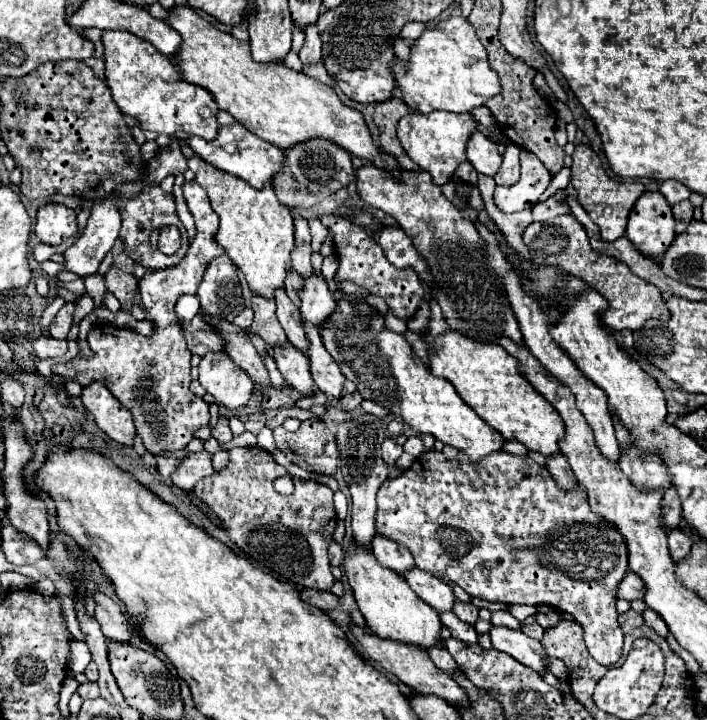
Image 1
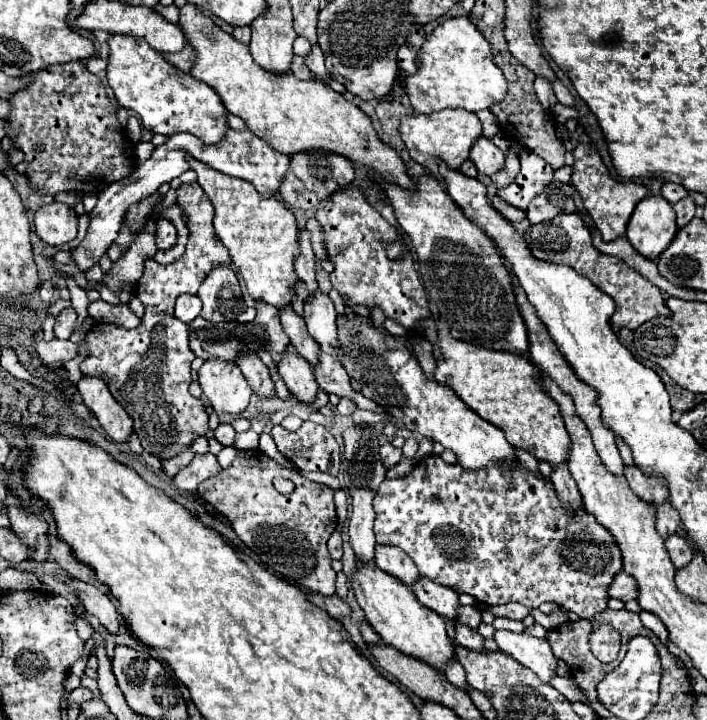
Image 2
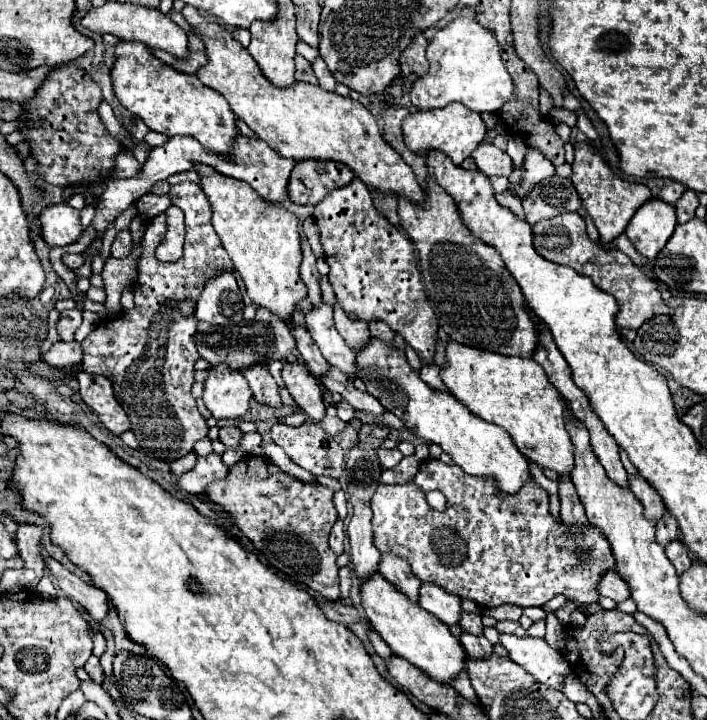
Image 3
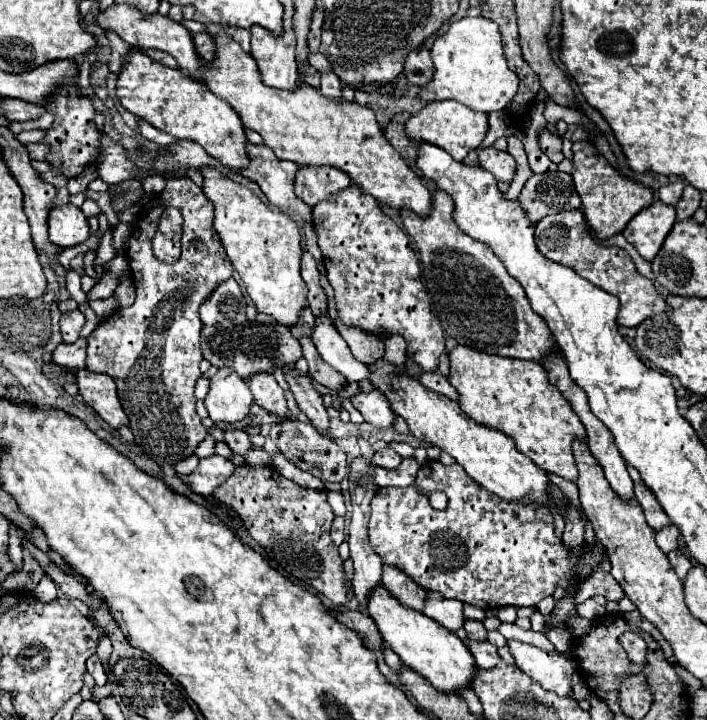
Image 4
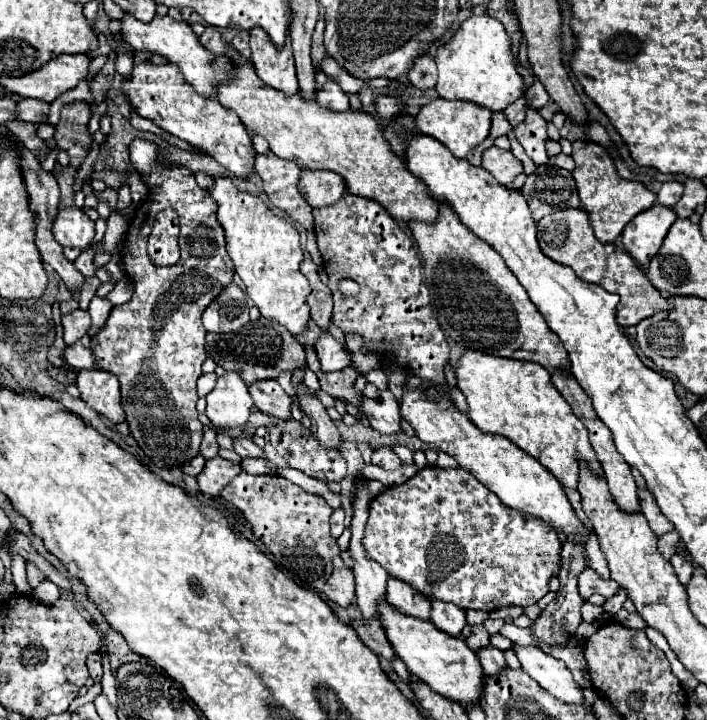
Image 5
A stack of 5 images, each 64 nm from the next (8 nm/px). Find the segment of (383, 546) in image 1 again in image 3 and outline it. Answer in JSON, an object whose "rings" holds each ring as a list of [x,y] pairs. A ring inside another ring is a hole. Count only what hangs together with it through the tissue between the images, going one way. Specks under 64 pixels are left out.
{"rings":[[[382,554],[378,572],[390,580],[390,584],[408,596],[408,600],[418,602],[418,588],[422,586],[422,582],[410,572],[410,566],[406,560],[394,556],[394,554]]]}

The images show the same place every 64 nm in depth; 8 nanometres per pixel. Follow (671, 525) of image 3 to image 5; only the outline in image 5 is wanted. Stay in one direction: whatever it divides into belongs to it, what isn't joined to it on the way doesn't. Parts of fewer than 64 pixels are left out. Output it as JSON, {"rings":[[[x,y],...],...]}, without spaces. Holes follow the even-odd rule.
{"rings":[[[676,530],[658,538],[658,550],[666,560],[670,560],[676,554],[676,546],[678,546],[678,532]]]}

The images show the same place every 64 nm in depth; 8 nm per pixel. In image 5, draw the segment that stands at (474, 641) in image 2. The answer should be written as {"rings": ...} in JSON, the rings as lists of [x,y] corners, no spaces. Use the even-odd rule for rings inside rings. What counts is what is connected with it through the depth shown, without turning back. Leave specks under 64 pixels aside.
{"rings":[[[490,646],[490,648],[482,648],[478,650],[478,660],[484,668],[484,674],[490,674],[490,676],[496,676],[496,672],[504,670],[506,668],[506,658],[504,658],[504,652]]]}

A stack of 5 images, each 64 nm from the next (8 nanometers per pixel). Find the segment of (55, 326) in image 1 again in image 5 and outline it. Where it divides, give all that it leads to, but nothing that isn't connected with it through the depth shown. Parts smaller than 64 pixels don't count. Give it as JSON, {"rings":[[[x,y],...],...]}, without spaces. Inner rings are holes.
{"rings":[[[74,310],[66,316],[62,316],[62,326],[64,326],[64,342],[76,344],[90,328],[90,314],[88,310]]]}

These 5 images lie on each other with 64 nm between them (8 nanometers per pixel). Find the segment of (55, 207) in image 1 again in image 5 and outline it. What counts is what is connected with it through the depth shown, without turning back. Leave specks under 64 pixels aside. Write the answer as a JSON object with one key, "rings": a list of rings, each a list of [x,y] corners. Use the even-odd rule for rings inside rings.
{"rings":[[[76,206],[60,208],[52,226],[54,238],[60,244],[86,250],[94,240],[94,222]]]}

